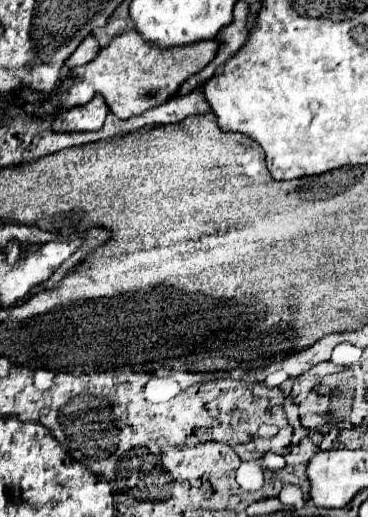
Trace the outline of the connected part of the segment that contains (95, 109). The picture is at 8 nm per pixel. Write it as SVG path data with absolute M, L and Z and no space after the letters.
M94 97L88 105L60 111L52 121L52 131L60 133L80 133L80 131L98 131L104 125L108 107L102 97Z

